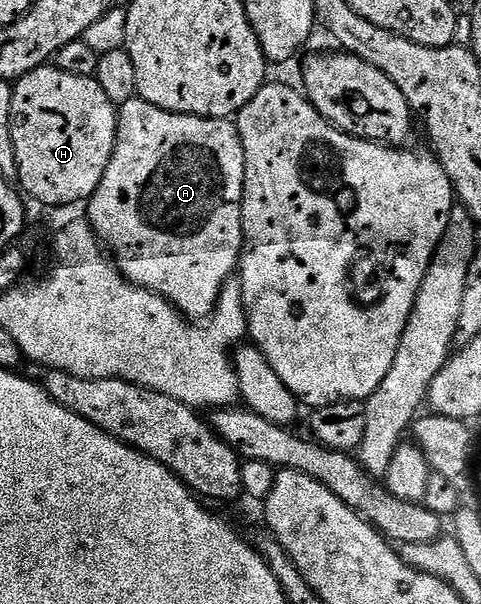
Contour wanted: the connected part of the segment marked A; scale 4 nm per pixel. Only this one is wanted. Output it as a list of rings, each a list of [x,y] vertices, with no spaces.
[[[137,95],[117,110],[116,143],[108,171],[88,202],[89,223],[122,276],[133,285],[171,301],[187,319],[209,318],[242,256],[244,147],[237,124],[224,117],[169,113]]]

